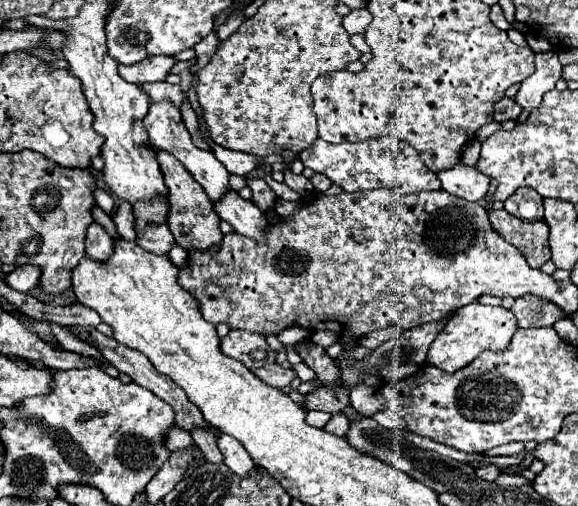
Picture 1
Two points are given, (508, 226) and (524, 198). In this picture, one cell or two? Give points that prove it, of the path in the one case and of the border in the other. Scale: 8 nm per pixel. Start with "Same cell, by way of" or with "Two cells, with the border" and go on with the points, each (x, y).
Two cells, with the border (504, 209), (508, 211), (510, 215), (518, 217), (518, 219), (527, 221), (528, 223), (533, 223), (537, 220), (543, 220)

